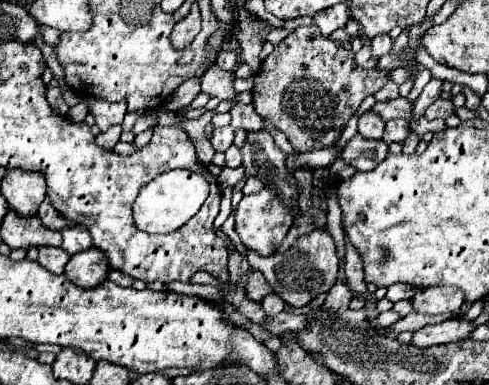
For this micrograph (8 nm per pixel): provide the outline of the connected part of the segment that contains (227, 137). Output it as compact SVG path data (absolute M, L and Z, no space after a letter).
M227 125L227 127L215 127L215 131L213 131L213 137L211 137L211 145L213 145L213 149L215 151L221 151L221 153L225 153L231 145L233 145L233 139L235 139L235 129L231 127L231 125Z

